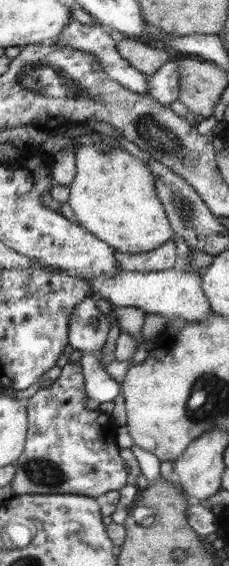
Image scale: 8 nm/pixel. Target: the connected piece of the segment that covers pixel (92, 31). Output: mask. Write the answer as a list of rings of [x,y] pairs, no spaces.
[[[71,17],[69,18],[69,24],[65,26],[65,30],[61,32],[61,36],[53,43],[53,46],[59,44],[59,46],[81,50],[81,52],[87,52],[87,54],[95,56],[103,67],[103,70],[109,75],[109,78],[120,83],[121,86],[124,86],[131,92],[147,95],[149,90],[148,75],[144,75],[140,70],[133,68],[119,55],[119,51],[117,51],[117,39],[118,36],[113,34],[108,28],[101,27],[99,24],[81,24]]]

